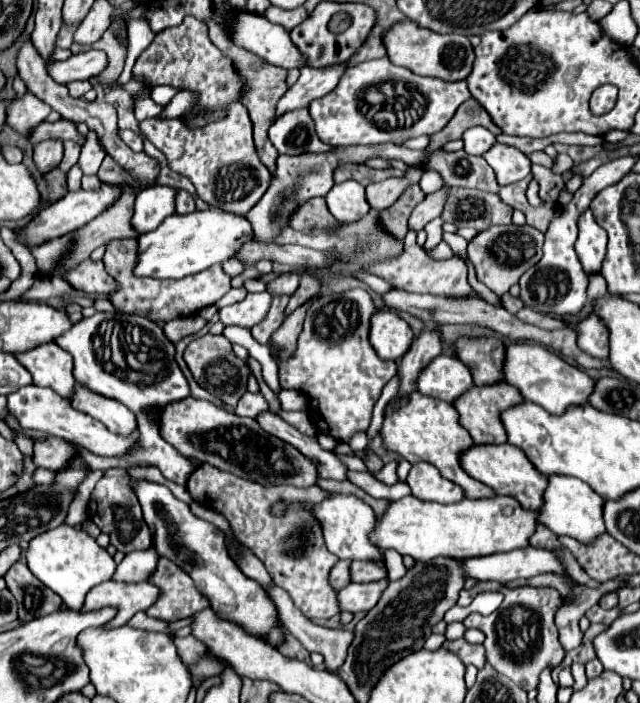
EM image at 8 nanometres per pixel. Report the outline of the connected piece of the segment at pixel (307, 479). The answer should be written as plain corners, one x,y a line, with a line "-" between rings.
188,397
168,405
160,413
160,421
162,437
184,457
198,457
204,463
260,485
312,487
318,481
318,467
314,461
302,457
302,453
298,453
290,443
262,431
254,419
238,417
214,403

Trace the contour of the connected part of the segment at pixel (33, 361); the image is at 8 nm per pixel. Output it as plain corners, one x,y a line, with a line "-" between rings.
46,343
26,353
18,353
16,357
32,373
36,385
48,385
58,395
66,399
72,397
76,381
70,353
58,349
56,343

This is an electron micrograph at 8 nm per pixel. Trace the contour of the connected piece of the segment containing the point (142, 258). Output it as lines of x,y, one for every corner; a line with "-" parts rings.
194,211
188,215
170,215
158,229
138,237
138,257
134,275
156,279
180,279
208,269
214,263
228,261
236,249
254,237
250,221
234,213

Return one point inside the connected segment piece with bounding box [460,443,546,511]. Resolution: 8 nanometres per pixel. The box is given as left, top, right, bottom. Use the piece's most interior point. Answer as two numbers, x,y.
505,469

